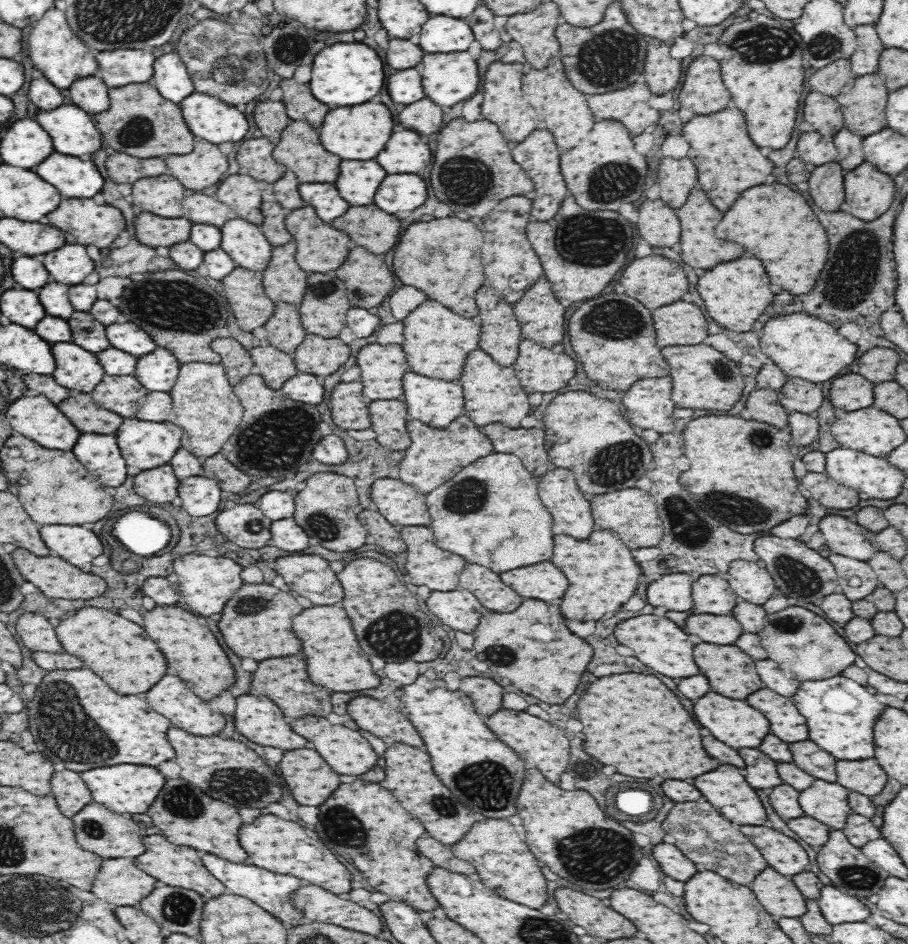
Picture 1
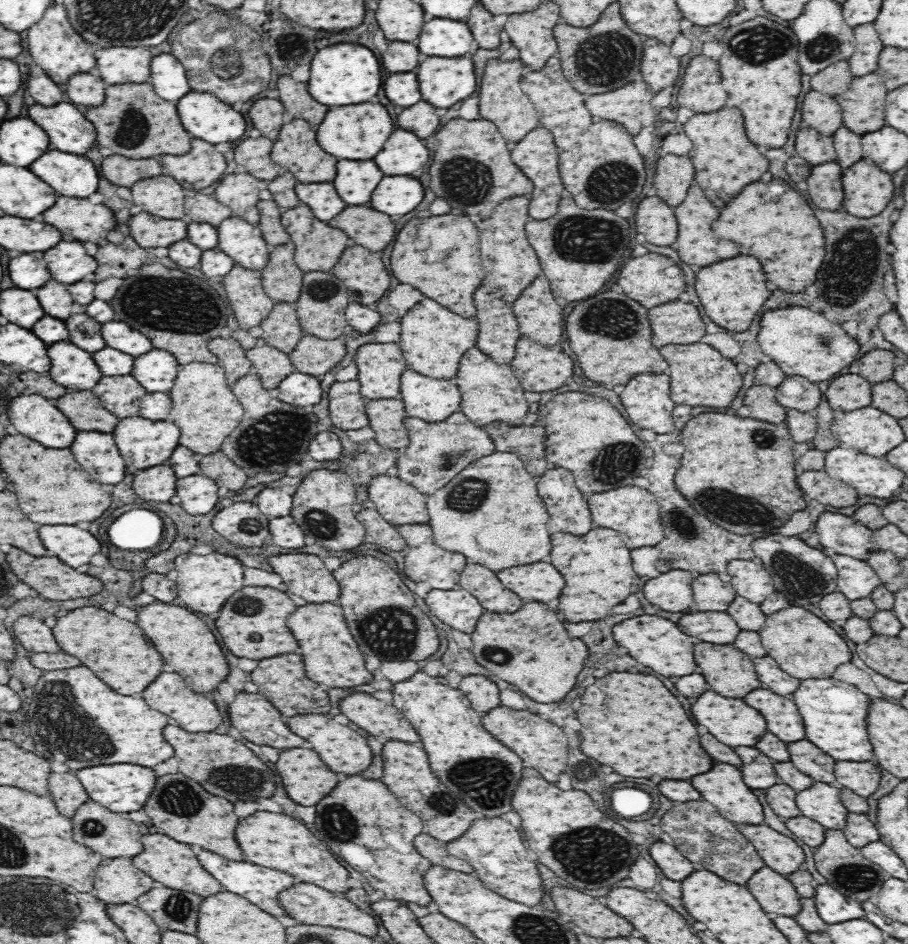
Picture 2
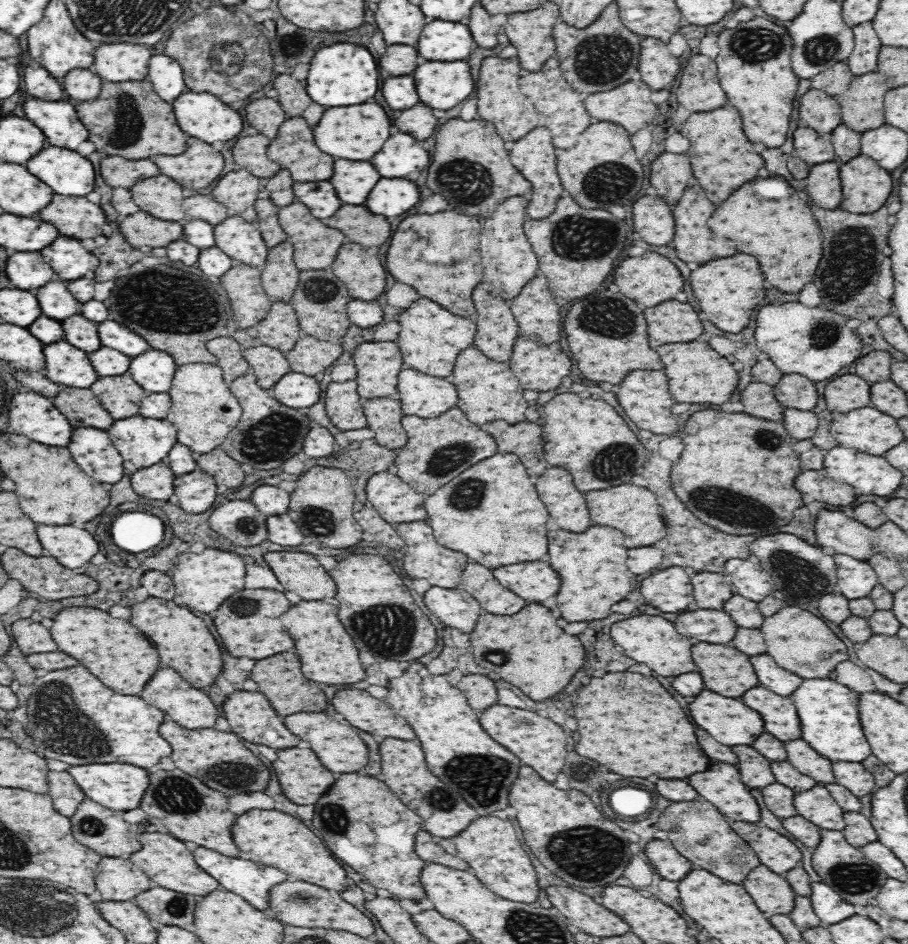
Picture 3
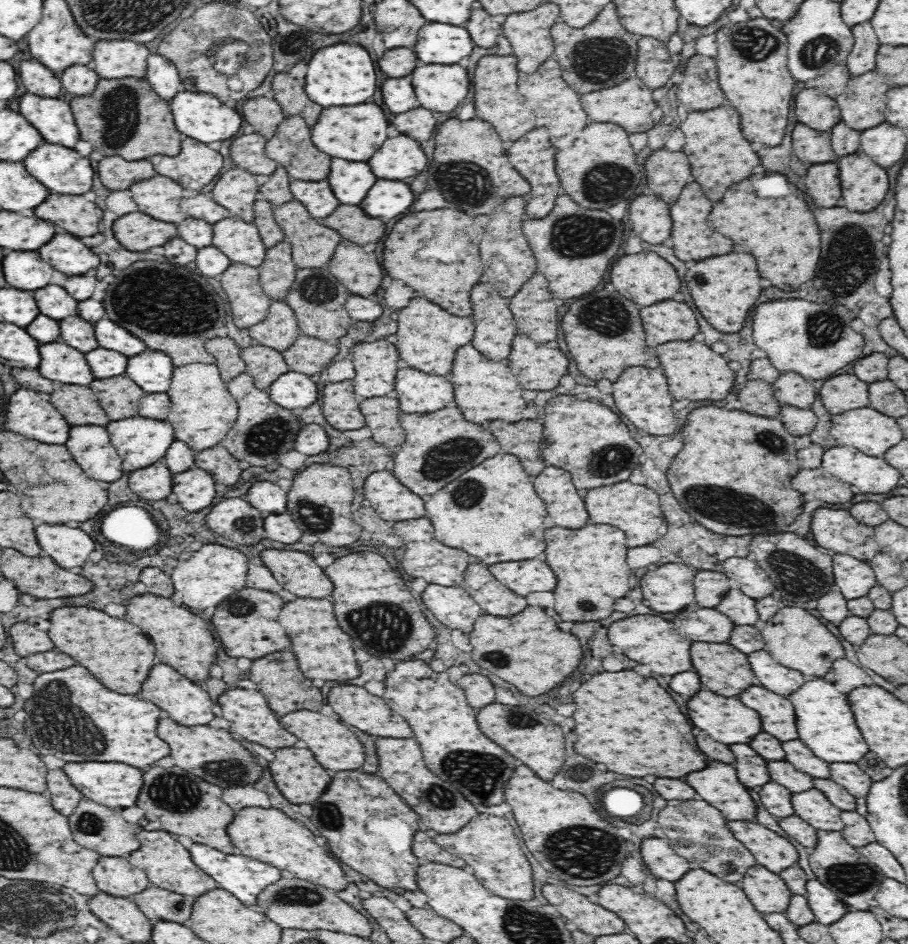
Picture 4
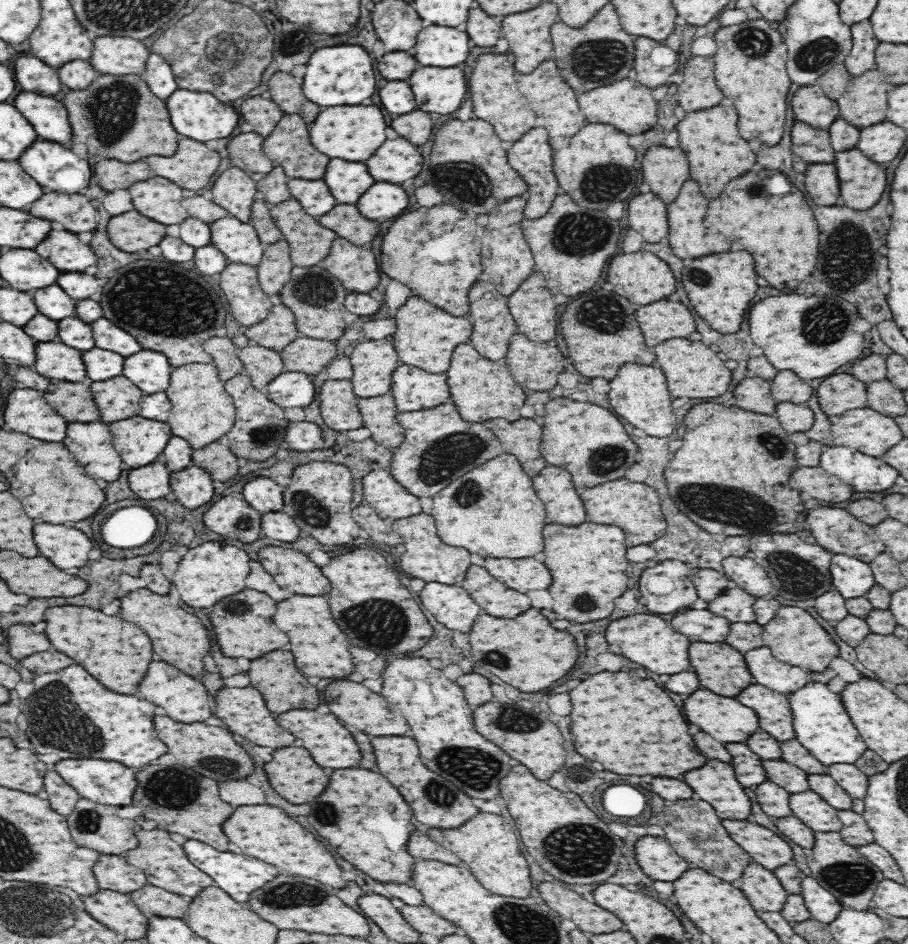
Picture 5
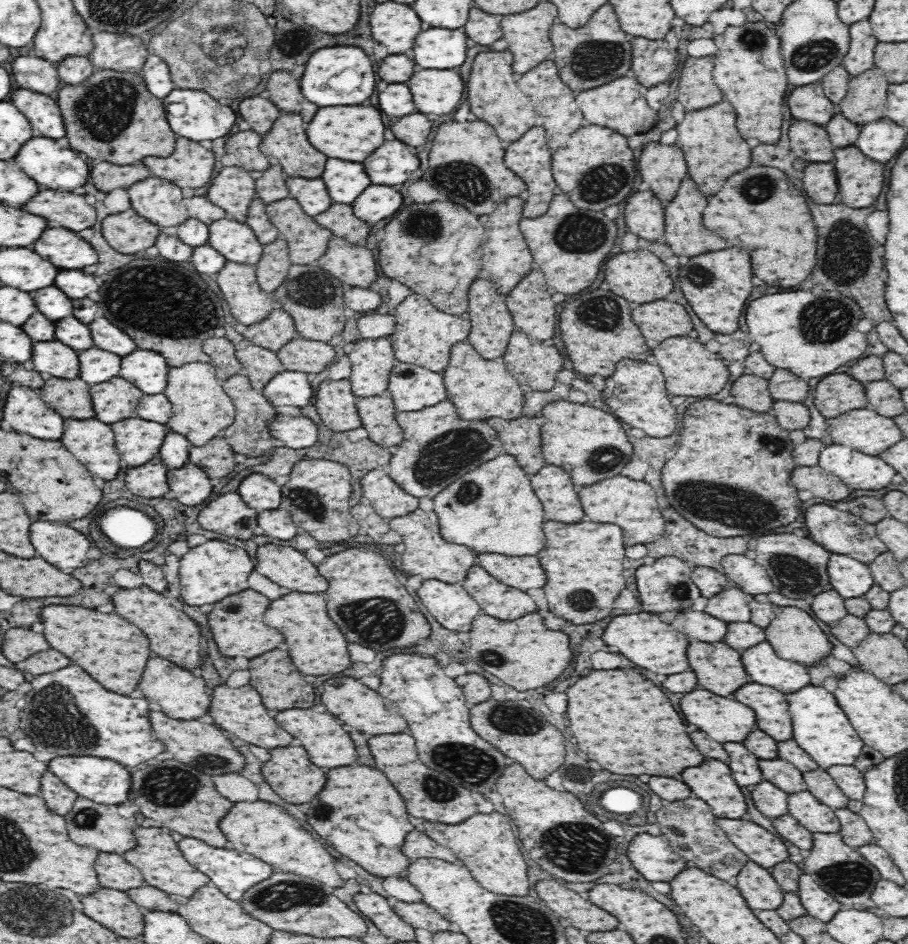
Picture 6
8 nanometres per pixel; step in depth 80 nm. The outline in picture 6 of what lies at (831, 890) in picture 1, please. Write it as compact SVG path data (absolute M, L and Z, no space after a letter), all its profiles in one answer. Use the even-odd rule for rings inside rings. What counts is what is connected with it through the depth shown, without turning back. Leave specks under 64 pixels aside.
M806 872L799 876L796 893L807 914L822 922L826 923L828 920L832 920L834 914L841 909L841 904L814 882L812 876Z

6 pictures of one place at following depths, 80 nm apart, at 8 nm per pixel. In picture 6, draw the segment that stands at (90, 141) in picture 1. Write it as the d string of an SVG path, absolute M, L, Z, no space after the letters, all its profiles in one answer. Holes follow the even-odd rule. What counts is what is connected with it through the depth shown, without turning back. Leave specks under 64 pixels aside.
M17 88L12 93L10 102L14 102L14 106L27 116L33 136L53 139L66 136L60 108L53 95Z

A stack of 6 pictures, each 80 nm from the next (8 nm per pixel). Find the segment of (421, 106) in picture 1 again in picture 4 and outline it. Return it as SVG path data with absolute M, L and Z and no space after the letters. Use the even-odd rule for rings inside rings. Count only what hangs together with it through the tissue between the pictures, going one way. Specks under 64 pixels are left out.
M414 108L410 112L398 114L394 118L394 126L398 128L400 134L406 134L406 136L422 142L422 140L428 140L434 134L436 120L434 120L432 112L428 112L424 108Z

